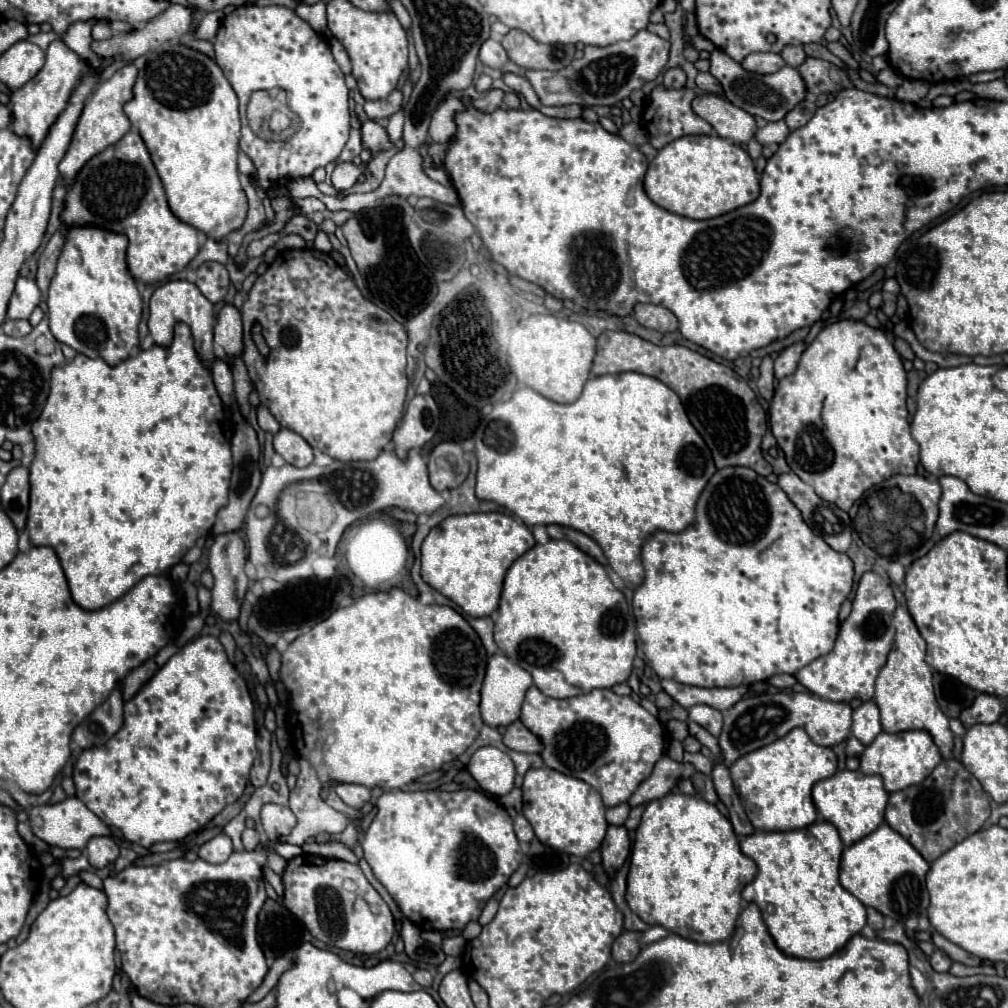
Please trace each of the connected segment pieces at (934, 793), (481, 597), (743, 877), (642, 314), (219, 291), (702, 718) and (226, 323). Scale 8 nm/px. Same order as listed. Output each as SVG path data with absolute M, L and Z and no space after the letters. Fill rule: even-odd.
M955 758L943 760L921 784L889 794L889 804L885 810L885 822L905 840L909 840L929 864L961 840L969 838L973 832L979 832L987 818L989 794Z
M501 512L449 516L423 540L421 578L469 616L491 616L499 606L505 572L533 546L531 530L513 516Z
M669 792L649 802L643 812L635 834L625 898L629 908L647 924L659 924L693 942L721 942L733 934L741 914L741 892L755 874L757 864L741 852L731 822L713 804L695 796Z
M635 304L633 316L641 326L657 332L675 332L679 326L675 314L657 304Z
M205 262L197 268L195 284L209 302L217 304L225 298L225 294L229 290L229 272L219 262Z
M699 704L699 706L693 706L689 708L689 720L697 722L699 726L703 726L709 734L713 734L715 738L721 734L721 728L723 728L723 716L719 710L711 708L711 706L705 706L705 704Z
M225 306L219 312L215 326L215 344L219 344L229 358L241 356L243 352L243 326L241 314L235 306Z

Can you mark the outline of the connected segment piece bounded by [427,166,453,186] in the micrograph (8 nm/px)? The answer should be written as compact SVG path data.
M443 166L441 168L427 168L427 176L441 182L441 184L445 184L445 186L453 186L451 178L449 178L449 174L447 174L447 170Z

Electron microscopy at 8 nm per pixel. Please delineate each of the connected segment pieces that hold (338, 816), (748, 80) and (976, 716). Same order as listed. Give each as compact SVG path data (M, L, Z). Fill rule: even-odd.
M299 758L299 766L301 772L297 776L297 786L289 796L289 804L299 804L299 824L289 836L281 836L281 840L295 846L303 846L307 838L315 838L321 832L339 834L353 820L321 800L321 782L309 762Z
M717 48L711 52L711 70L709 72L719 80L719 84L723 86L723 94L731 104L747 110L753 116L761 116L767 122L783 120L785 114L789 110L793 110L793 106L805 98L805 84L803 84L799 72L791 66L783 66L775 74L755 74L755 72L745 70L739 62L735 62L731 56L727 56L725 52L721 52Z
M979 694L975 704L967 710L963 710L961 714L961 720L963 724L969 728L977 722L983 722L983 724L993 724L997 722L1005 712L1005 702L997 696L989 696L989 694Z

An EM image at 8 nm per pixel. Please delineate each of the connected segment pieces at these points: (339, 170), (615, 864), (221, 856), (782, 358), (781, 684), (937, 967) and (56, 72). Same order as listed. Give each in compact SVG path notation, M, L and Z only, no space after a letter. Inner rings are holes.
M343 162L335 166L331 180L337 190L349 190L359 180L359 176L361 176L361 168L357 168L353 162Z
M609 826L605 840L601 844L601 854L603 854L603 866L607 872L615 874L625 858L629 856L631 850L631 840L629 840L629 830L625 826Z
M217 834L215 838L211 838L199 848L199 858L211 864L219 864L219 862L225 862L231 856L231 852L233 852L233 846L229 836Z
M797 342L797 344L785 348L785 350L779 354L779 358L775 360L775 378L777 378L777 380L781 380L781 378L785 378L785 376L789 376L789 374L795 372L797 362L799 362L803 350L805 350L805 344L803 344L803 342Z
M777 674L777 676L771 676L767 680L767 684L775 686L775 688L791 688L797 680L791 676L791 674Z
M935 950L933 952L933 956L931 956L931 966L933 966L933 970L935 972L949 972L949 966L951 966L953 962L951 962L951 958L945 954L945 952L941 952L941 950Z
M53 40L45 54L47 54L47 58L45 58L43 68L25 86L11 92L11 110L13 110L11 126L13 126L15 134L27 136L35 148L43 142L51 124L65 110L69 96L71 96L73 88L77 86L83 68L87 66L83 62L83 58L79 54L75 54L63 40Z

